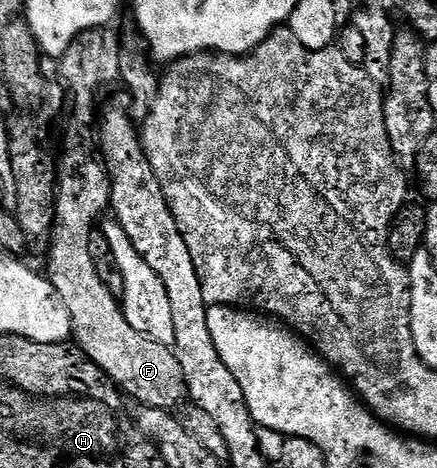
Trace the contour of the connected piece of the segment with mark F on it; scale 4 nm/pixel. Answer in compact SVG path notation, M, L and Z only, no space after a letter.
M103 28L101 30L89 30L82 34L64 52L62 57L57 59L58 74L66 85L66 90L71 94L68 98L68 110L70 106L70 123L66 126L66 140L62 158L57 163L58 185L54 191L54 232L50 235L48 243L48 259L50 258L50 271L48 277L50 283L56 288L60 300L64 300L64 308L70 313L70 328L73 341L79 350L86 355L89 361L96 363L105 372L107 379L115 387L127 390L136 401L142 402L143 407L151 406L157 410L173 411L174 406L184 402L184 372L178 363L173 349L169 345L154 342L151 338L145 338L128 320L123 316L120 309L119 299L114 298L112 292L104 286L103 280L97 271L97 264L93 262L91 249L89 248L89 237L95 232L96 224L94 217L110 206L110 174L106 171L105 161L96 156L96 150L90 145L96 142L96 127L100 122L100 105L98 106L98 93L105 86L118 86L121 83L120 74L120 50L121 37L119 31L114 28Z

